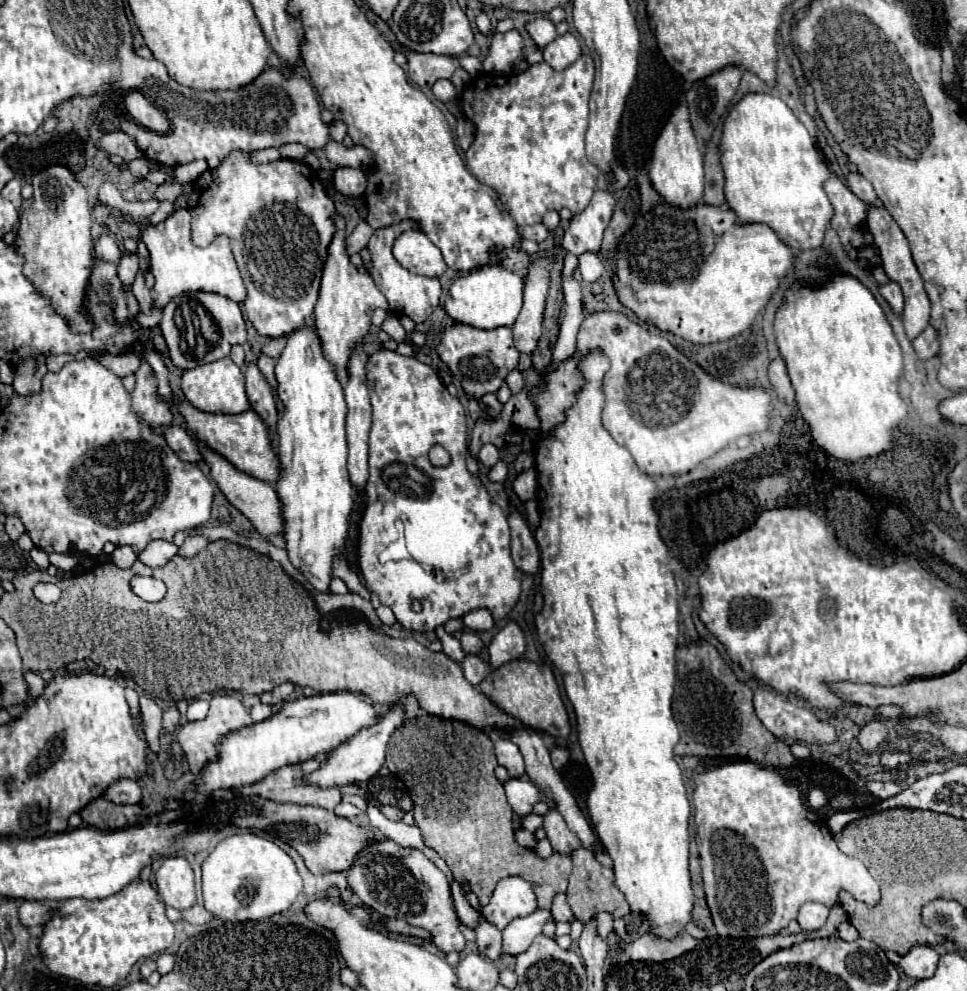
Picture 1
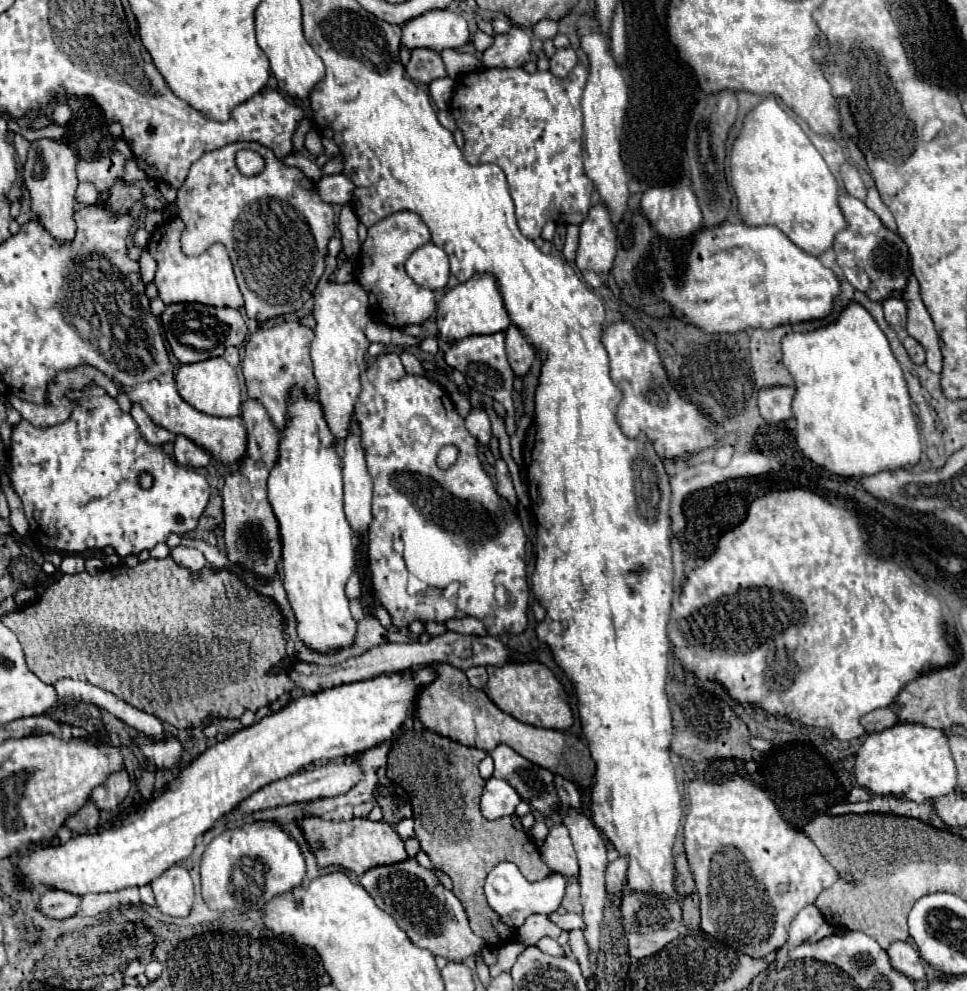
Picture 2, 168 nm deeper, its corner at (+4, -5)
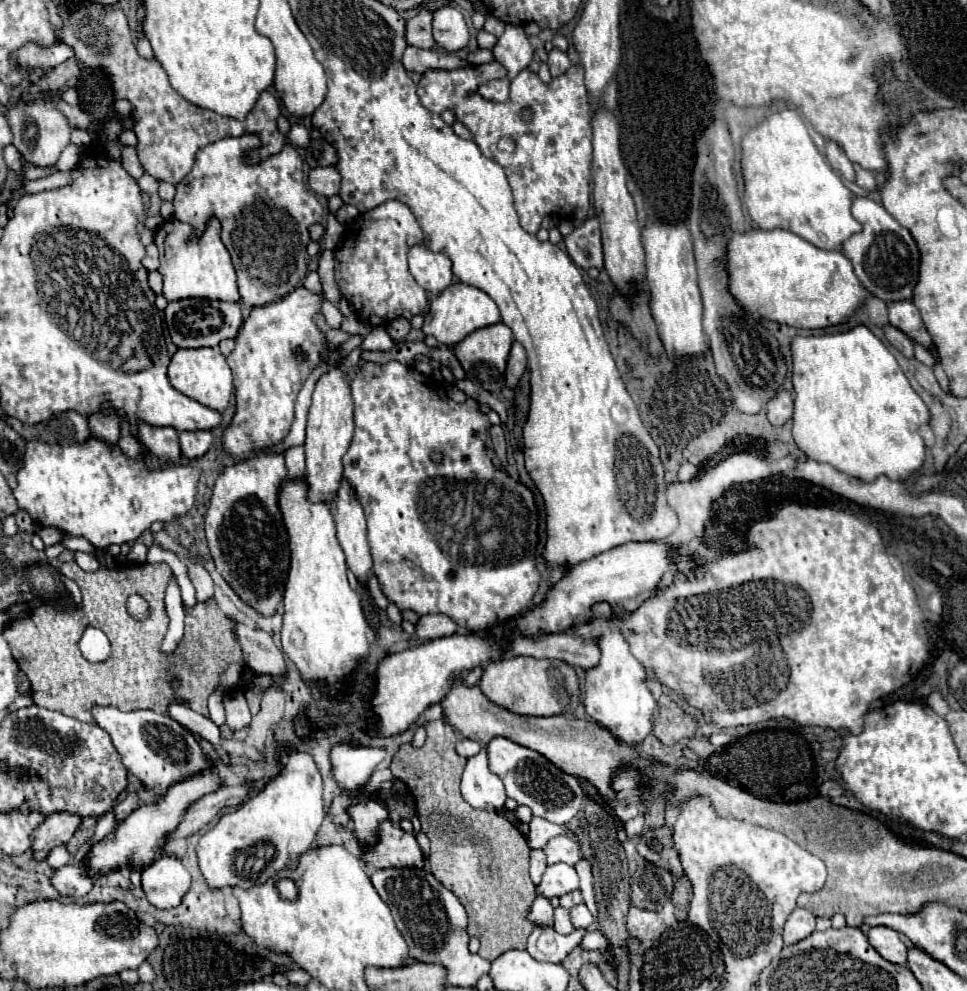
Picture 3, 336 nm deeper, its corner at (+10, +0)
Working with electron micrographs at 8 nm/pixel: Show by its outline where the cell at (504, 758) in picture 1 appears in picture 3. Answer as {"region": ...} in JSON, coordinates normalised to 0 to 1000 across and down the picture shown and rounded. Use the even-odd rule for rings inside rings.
{"region":[[[518,743],[510,745],[504,751],[504,755],[506,755],[506,773],[518,785],[524,803],[531,805],[535,811],[547,813],[551,823],[564,825],[574,831],[586,831],[599,821],[601,809],[605,805],[599,785],[578,777],[574,771],[564,767],[562,761]]]}

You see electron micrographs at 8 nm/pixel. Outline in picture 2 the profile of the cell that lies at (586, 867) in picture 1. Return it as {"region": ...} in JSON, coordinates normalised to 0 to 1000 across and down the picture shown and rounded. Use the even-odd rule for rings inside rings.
{"region":[[[597,885],[588,887],[588,893],[584,897],[584,905],[582,905],[582,915],[588,921],[601,921],[601,911],[599,911],[599,889]]]}

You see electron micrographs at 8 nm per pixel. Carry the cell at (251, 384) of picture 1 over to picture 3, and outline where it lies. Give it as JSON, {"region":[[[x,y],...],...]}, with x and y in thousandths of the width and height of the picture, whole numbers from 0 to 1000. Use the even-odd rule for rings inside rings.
{"region":[[[270,454],[262,462],[249,464],[229,476],[220,492],[216,515],[212,519],[214,549],[224,577],[235,585],[235,589],[243,595],[243,599],[270,622],[282,622],[284,618],[291,616],[295,589],[299,581],[299,567],[301,567],[299,539],[293,529],[293,521],[286,507],[293,486],[297,486],[297,472],[293,458],[274,458]]]}

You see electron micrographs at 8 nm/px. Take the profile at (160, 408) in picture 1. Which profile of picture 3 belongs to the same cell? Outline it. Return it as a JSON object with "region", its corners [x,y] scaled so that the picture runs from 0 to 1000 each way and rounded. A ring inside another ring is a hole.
{"region":[[[146,426],[144,428],[144,444],[156,458],[160,458],[169,466],[185,466],[187,464],[185,440],[183,440],[181,432],[160,432],[160,430]]]}

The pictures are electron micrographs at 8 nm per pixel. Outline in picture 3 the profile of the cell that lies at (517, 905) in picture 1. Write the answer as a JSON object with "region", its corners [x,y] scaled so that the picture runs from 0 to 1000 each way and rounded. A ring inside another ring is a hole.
{"region":[[[574,872],[566,874],[559,892],[555,894],[555,902],[562,902],[566,906],[582,904],[593,898],[599,898],[599,884],[593,874],[588,872]]]}

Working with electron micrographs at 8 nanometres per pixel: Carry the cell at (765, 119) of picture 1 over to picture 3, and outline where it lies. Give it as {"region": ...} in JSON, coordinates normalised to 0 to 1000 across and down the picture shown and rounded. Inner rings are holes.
{"region":[[[814,109],[801,113],[795,119],[791,119],[783,129],[772,133],[772,137],[768,139],[766,165],[768,165],[768,180],[770,180],[770,206],[775,218],[787,232],[810,230],[851,252],[866,252],[878,238],[892,232],[892,228],[880,216],[880,204],[882,204],[880,192],[872,186],[868,176],[861,174],[855,161],[847,155],[845,147],[841,145],[835,133],[832,123],[822,111]]]}

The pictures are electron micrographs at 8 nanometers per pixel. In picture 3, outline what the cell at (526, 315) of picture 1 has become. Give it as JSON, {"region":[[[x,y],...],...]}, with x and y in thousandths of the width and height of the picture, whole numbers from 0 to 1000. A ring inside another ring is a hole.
{"region":[[[531,345],[531,351],[528,351],[528,357],[526,357],[526,363],[524,363],[524,375],[522,375],[524,392],[533,392],[535,390],[535,385],[541,379],[543,371],[545,371],[543,351],[537,345]]]}

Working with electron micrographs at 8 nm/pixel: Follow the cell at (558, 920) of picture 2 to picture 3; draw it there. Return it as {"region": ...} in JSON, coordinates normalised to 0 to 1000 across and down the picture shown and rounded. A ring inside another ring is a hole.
{"region":[[[599,912],[595,916],[590,916],[590,928],[593,928],[593,934],[595,936],[607,936],[607,938],[613,938],[613,924],[611,920],[607,918],[605,912]]]}

